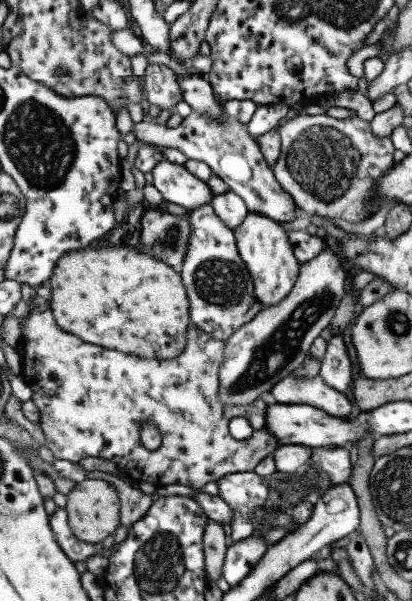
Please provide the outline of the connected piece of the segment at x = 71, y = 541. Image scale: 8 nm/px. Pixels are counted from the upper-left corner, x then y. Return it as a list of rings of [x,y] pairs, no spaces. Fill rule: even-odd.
[[[57,507],[56,510],[49,515],[49,519],[56,542],[58,542],[64,554],[66,554],[72,562],[87,561],[91,555],[102,552],[102,543],[92,545],[85,541],[80,541],[80,539],[74,535],[70,524],[67,522],[66,508]]]

